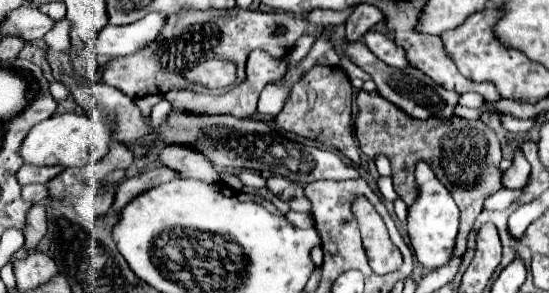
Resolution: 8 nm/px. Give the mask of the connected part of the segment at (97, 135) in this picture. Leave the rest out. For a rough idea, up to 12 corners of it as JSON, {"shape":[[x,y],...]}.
{"shape":[[62,113],[34,125],[24,163],[84,167],[112,143],[114,117]]}

